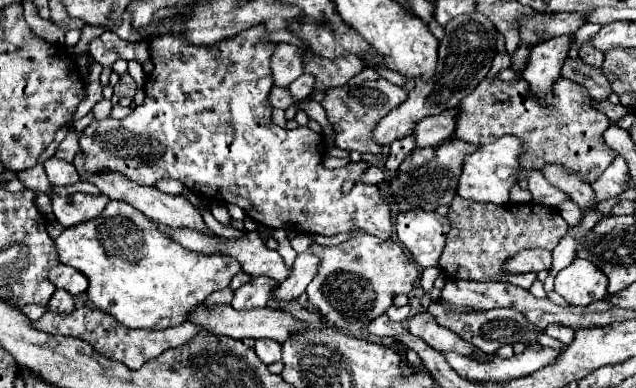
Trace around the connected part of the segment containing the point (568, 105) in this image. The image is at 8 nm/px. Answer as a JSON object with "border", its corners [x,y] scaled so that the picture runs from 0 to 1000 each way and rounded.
{"border":[[[763,201],[725,258],[725,299],[719,309],[715,351],[741,371],[769,371],[794,345],[813,351],[825,376],[825,397],[819,402],[822,433],[851,438],[860,423],[882,423],[917,469],[932,474],[967,412],[967,392],[948,361],[948,340],[961,320],[954,299],[929,268],[926,237],[914,216],[879,201],[869,232],[869,268],[860,278],[832,242],[832,222],[822,201],[803,211]]]}

